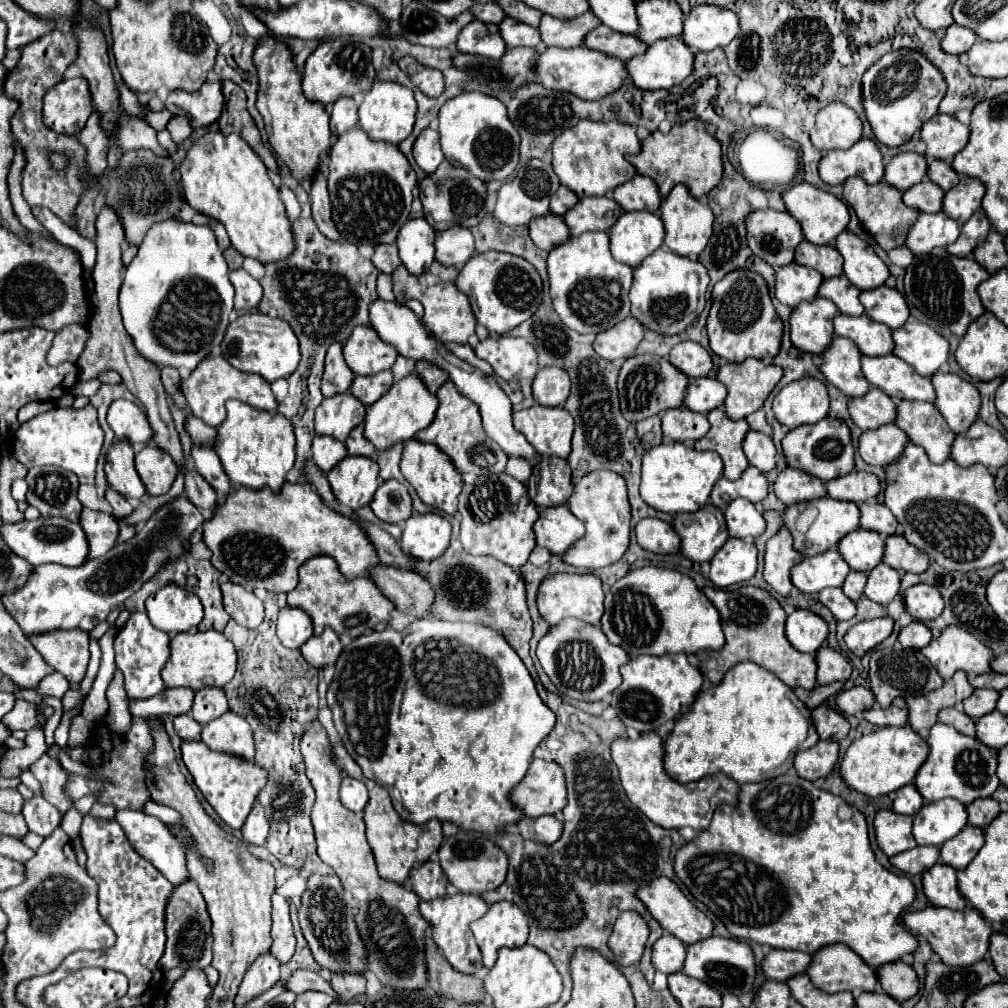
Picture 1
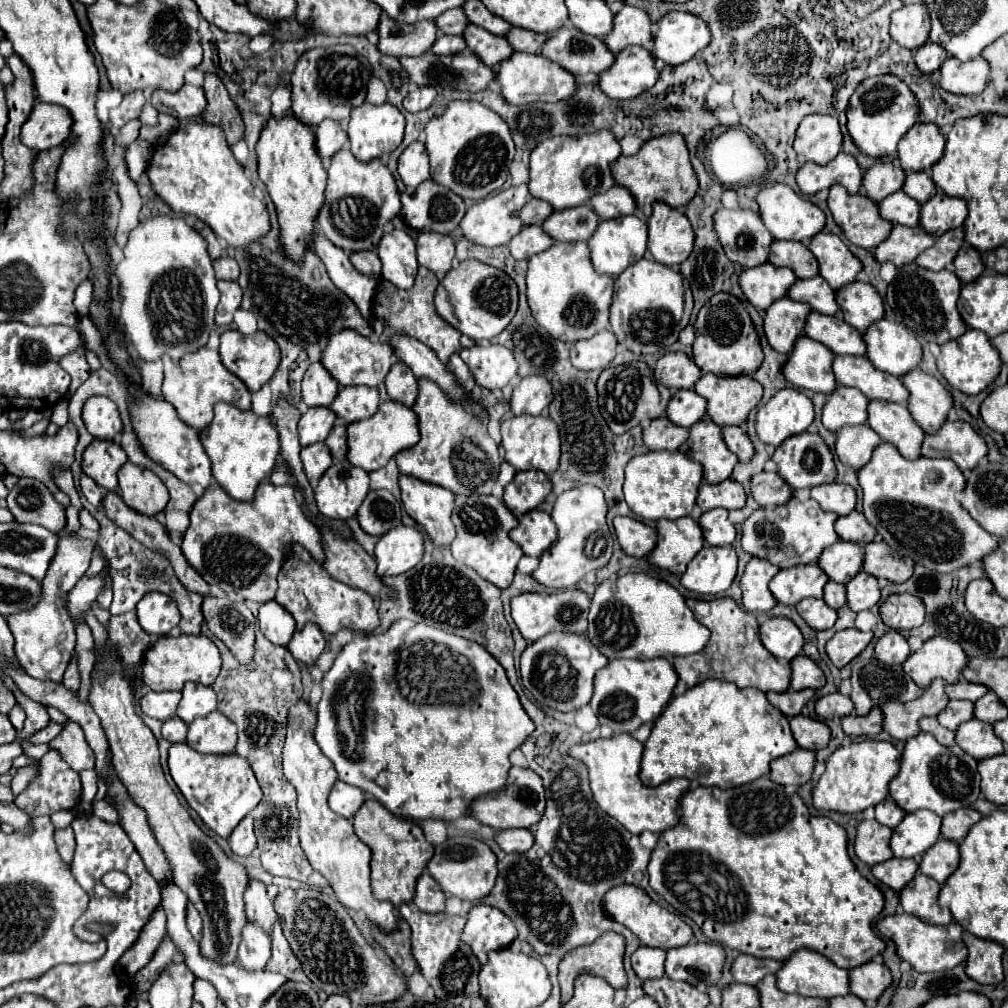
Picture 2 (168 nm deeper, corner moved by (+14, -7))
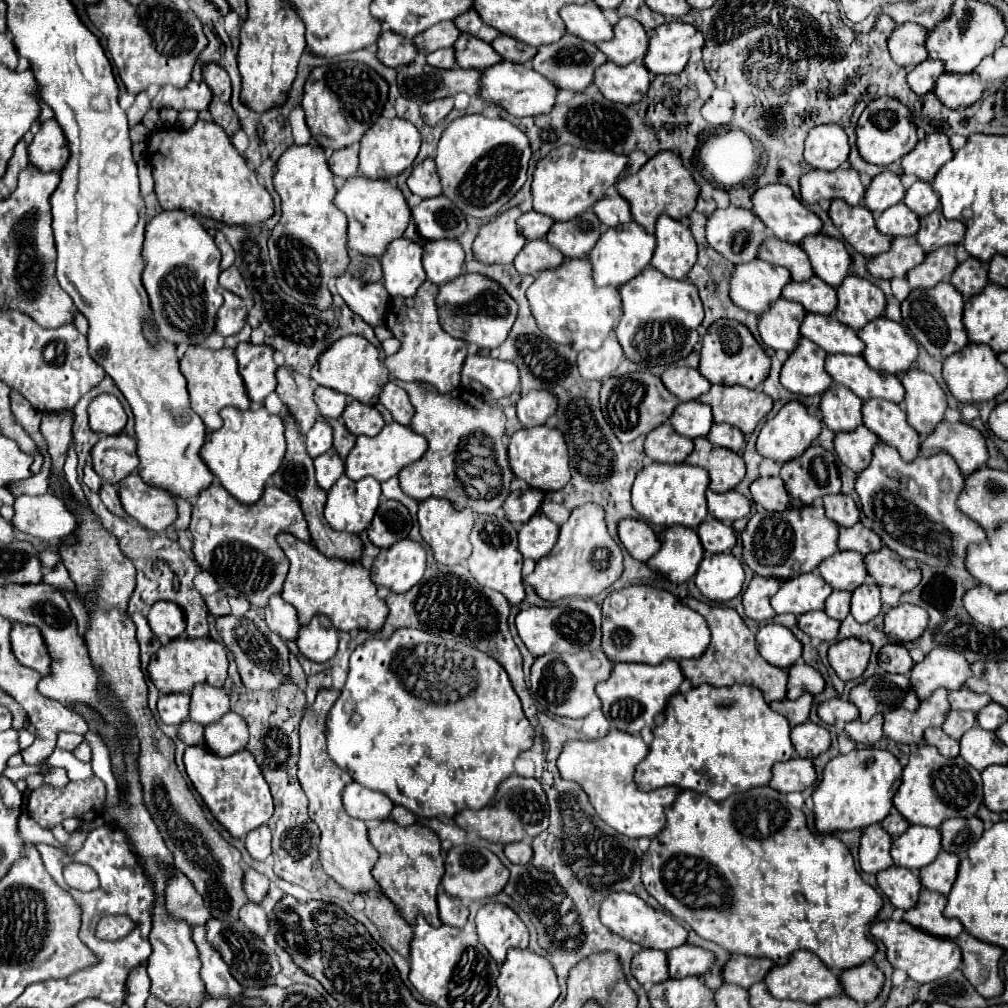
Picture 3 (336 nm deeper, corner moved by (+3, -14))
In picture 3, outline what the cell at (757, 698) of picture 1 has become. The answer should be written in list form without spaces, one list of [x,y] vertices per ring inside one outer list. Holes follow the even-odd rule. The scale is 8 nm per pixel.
[[[701,684],[687,694],[675,694],[665,710],[665,722],[653,728],[655,740],[649,746],[647,758],[635,770],[635,782],[641,790],[651,792],[661,786],[689,788],[707,794],[715,802],[721,802],[737,792],[745,792],[757,786],[765,786],[771,780],[771,768],[775,762],[793,758],[795,748],[791,742],[791,728],[785,716],[773,712],[763,700],[763,694],[755,686],[733,684],[729,688],[717,688]]]

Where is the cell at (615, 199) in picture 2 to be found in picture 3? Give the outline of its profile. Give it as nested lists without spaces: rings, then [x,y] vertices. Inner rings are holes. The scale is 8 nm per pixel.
[[[613,196],[613,198],[603,198],[595,204],[595,214],[605,226],[619,226],[619,224],[629,224],[631,218],[631,208],[623,196]]]

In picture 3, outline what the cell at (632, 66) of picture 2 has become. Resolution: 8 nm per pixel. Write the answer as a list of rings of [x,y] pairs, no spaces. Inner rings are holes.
[[[605,62],[595,70],[595,84],[607,100],[619,104],[637,104],[651,88],[649,70],[641,62],[619,66]]]

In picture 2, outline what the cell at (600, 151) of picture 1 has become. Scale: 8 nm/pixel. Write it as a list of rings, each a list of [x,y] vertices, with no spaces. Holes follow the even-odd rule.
[[[610,131],[586,137],[550,137],[542,141],[530,155],[530,195],[548,201],[554,211],[584,205],[596,193],[614,185],[610,163],[620,157],[620,143]]]

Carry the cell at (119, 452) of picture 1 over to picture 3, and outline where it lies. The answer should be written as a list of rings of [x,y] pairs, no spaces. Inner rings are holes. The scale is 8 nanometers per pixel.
[[[127,434],[101,438],[91,450],[91,460],[93,470],[103,482],[119,484],[139,466],[137,444]]]

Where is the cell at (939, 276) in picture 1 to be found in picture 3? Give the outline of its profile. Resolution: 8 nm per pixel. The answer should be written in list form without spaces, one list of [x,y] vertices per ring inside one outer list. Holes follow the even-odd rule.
[[[941,282],[929,290],[917,288],[901,302],[901,314],[911,336],[923,344],[923,348],[935,358],[947,358],[969,344],[963,326],[963,296],[953,288],[951,282]]]

